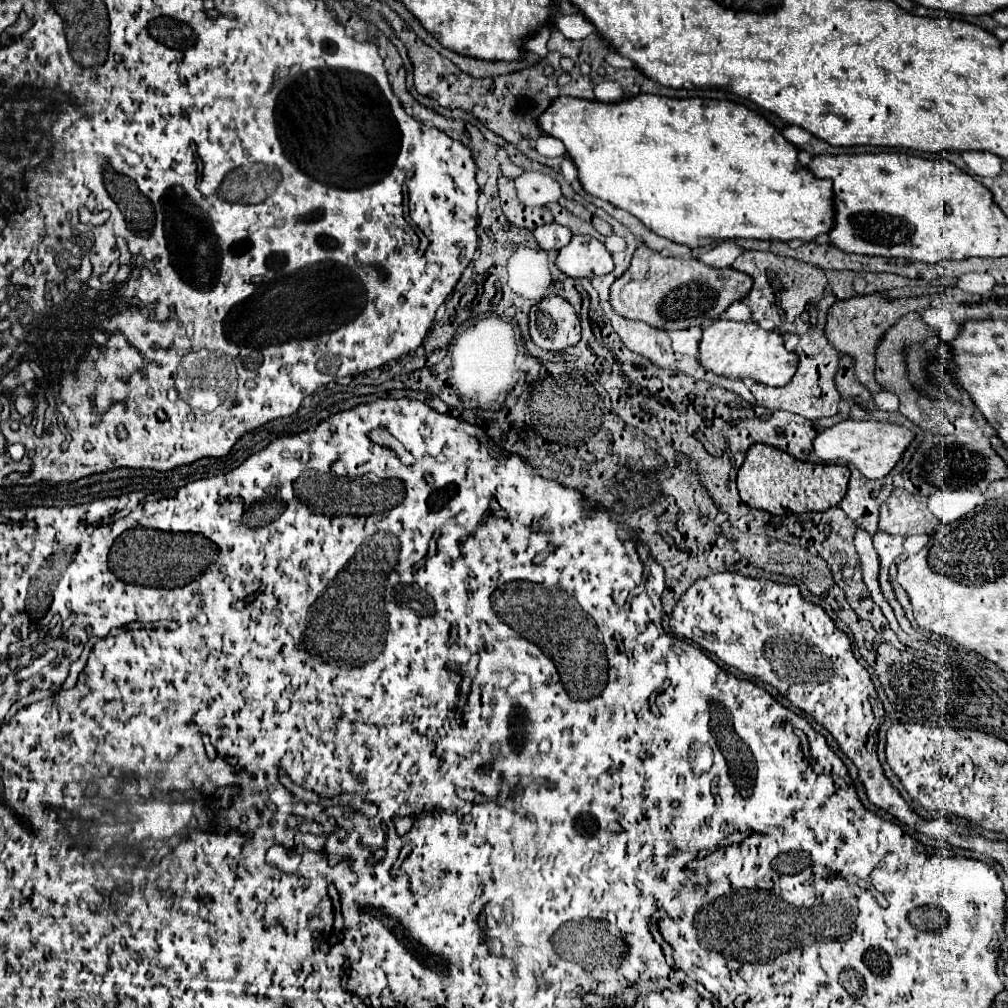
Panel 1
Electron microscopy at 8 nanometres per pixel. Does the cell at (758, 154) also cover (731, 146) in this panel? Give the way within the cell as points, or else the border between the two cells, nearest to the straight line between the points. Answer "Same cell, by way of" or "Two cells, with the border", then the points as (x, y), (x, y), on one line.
Same cell, by way of (745, 154)

